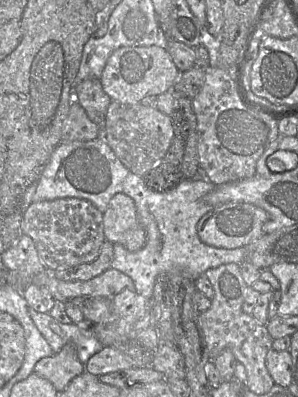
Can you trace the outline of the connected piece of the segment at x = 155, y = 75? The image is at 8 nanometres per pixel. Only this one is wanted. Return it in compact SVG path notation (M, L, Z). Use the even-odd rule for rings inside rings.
M164 45L124 46L108 58L101 83L109 97L124 104L138 104L144 97L172 90L180 75Z

